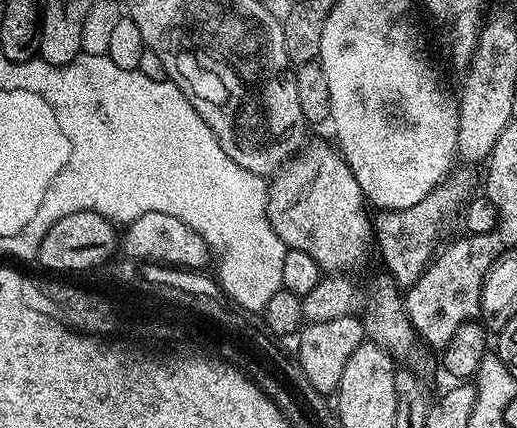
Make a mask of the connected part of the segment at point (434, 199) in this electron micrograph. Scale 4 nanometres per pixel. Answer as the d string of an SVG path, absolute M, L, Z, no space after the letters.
M461 174L450 176L444 182L438 184L430 194L423 196L423 200L419 200L419 204L411 204L411 208L395 209L380 211L373 220L374 223L374 243L377 253L379 252L382 262L385 264L392 281L403 288L412 286L419 280L419 276L424 272L425 267L429 265L434 257L435 249L433 245L441 238L441 233L445 230L445 225L452 220L453 217L458 217L459 211L469 201L473 190L473 178L469 174Z

